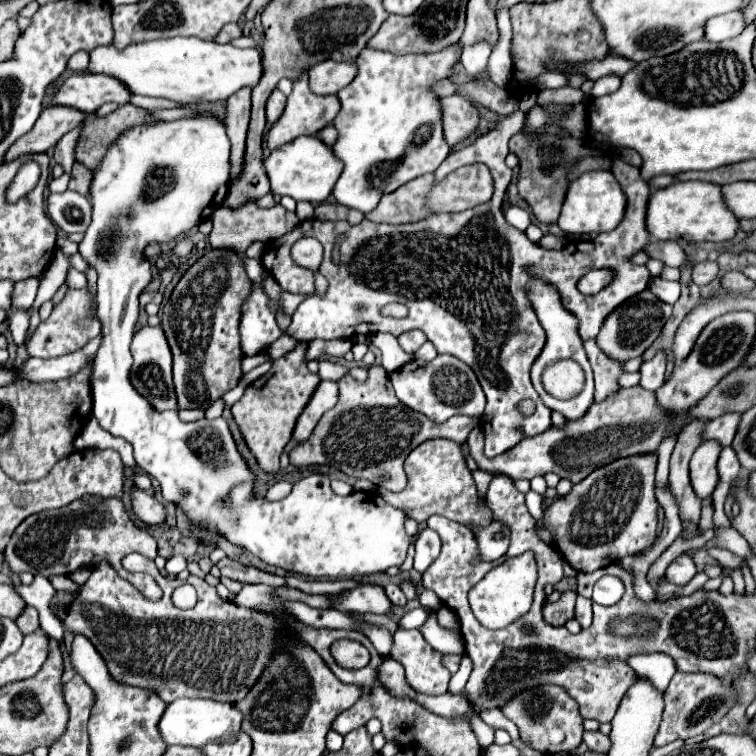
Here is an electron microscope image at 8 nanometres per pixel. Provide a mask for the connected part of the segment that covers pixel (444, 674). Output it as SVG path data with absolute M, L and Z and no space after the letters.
M398 630L394 636L394 646L392 646L392 658L398 660L404 670L406 670L406 682L420 694L446 694L448 692L448 682L452 674L448 668L444 668L442 658L444 654L436 652L428 642L424 642L424 636L420 630Z

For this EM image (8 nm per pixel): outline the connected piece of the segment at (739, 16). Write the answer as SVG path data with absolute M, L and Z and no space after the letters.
M742 10L736 12L728 12L724 16L716 16L712 20L708 20L708 28L706 28L706 40L710 42L724 42L730 38L736 38L742 34L742 30L746 28L746 18Z

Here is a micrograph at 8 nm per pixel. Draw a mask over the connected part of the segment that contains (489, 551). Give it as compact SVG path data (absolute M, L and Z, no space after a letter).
M500 520L492 522L488 528L480 528L476 538L480 544L482 560L498 560L510 546L510 530Z

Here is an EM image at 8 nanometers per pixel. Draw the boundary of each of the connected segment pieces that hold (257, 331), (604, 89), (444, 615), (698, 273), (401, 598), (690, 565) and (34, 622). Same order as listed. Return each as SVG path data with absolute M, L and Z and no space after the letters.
M254 286L250 300L242 308L240 336L242 352L246 356L260 354L280 336L280 328L276 328L274 316L270 316L270 310L266 308L266 296L258 286Z
M606 76L606 78L600 78L600 80L594 82L592 96L604 96L604 94L616 92L616 90L620 88L620 82L622 82L622 78L618 78L618 76Z
M443 606L437 611L437 619L440 626L446 629L455 630L456 632L460 633L460 625L458 619L455 613L447 606Z
M700 262L694 266L692 270L692 280L698 284L698 286L706 286L706 284L712 284L714 280L718 278L718 264L716 262Z
M388 584L388 586L384 586L384 592L386 592L386 596L388 596L388 600L392 602L392 606L406 606L406 596L404 596L404 592L400 590L400 586L396 586L396 584Z
M680 554L666 570L666 578L674 584L686 584L696 574L696 566L690 556Z
M28 606L26 612L22 612L20 620L16 620L18 628L24 632L24 634L34 634L38 628L40 628L40 620L38 620L38 612L36 608Z

